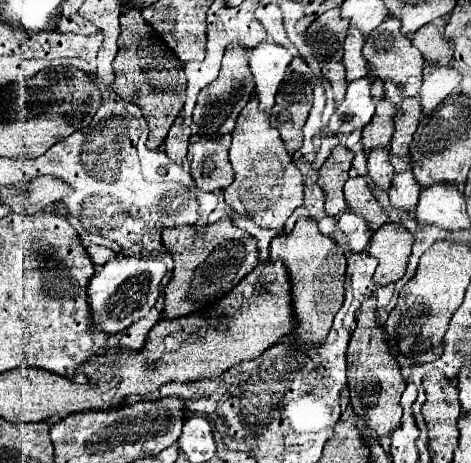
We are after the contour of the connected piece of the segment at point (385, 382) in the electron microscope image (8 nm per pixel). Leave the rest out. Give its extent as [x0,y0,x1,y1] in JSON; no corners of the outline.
[347,296,407,438]

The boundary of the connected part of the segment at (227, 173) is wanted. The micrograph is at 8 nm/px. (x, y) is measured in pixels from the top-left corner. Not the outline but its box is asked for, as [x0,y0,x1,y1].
[187,136,235,190]

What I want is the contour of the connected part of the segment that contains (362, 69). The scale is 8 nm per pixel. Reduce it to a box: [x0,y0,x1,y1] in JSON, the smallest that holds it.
[343,28,369,80]

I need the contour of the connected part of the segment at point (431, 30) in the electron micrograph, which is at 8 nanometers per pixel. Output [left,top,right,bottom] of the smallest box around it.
[411,16,453,64]

